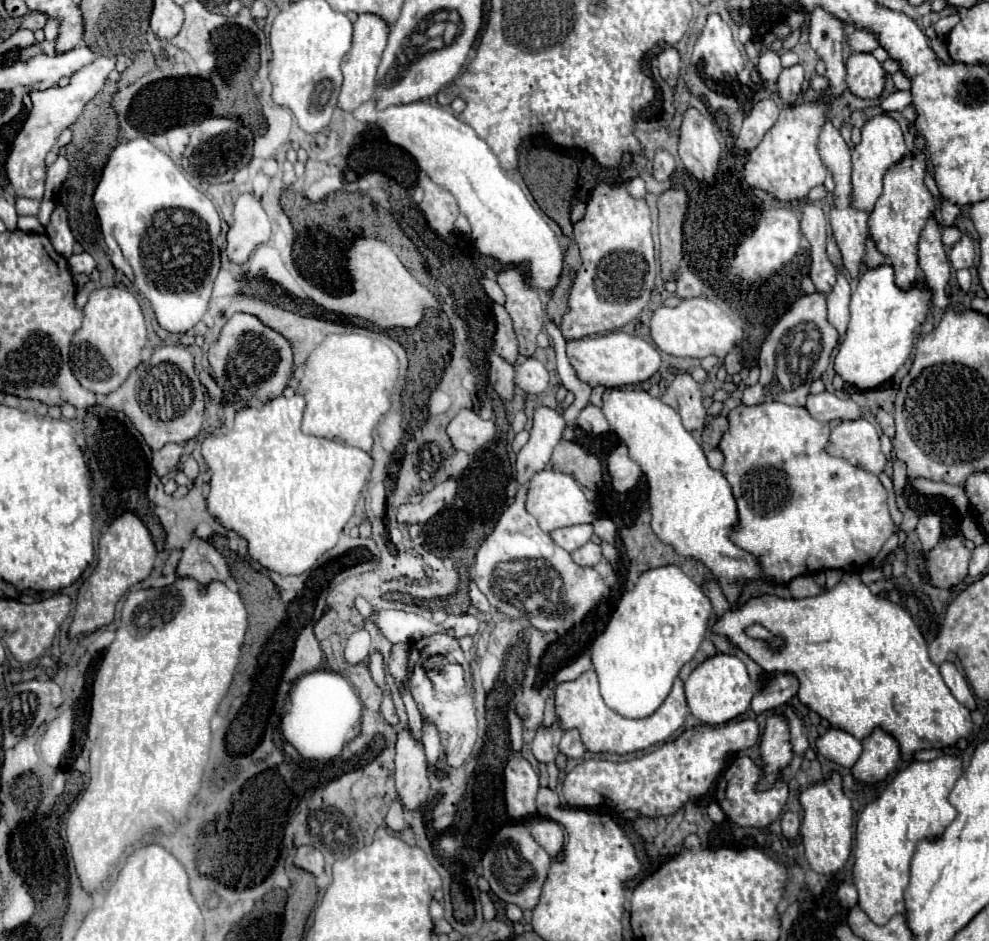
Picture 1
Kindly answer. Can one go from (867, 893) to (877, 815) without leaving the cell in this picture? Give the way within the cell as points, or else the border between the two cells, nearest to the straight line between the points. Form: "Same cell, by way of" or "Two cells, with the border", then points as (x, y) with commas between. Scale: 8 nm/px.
Same cell, by way of (867, 852), (880, 830), (882, 817)

